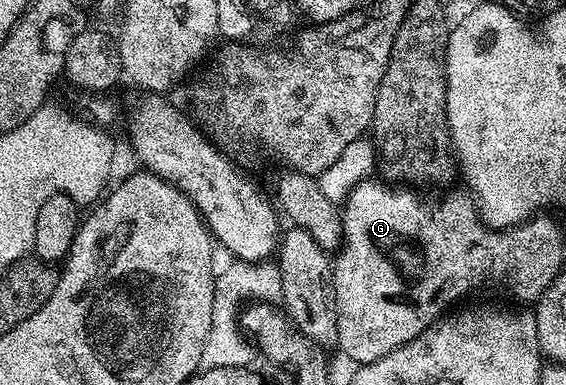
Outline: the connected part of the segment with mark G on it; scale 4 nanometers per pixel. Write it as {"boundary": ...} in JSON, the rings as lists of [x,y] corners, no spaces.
{"boundary":[[[365,179],[359,182],[341,206],[342,243],[336,253],[338,258],[335,256],[332,261],[334,312],[337,314],[339,331],[337,348],[343,349],[358,365],[372,363],[376,359],[396,351],[404,343],[416,339],[429,325],[433,325],[451,308],[450,304],[454,305],[462,301],[458,293],[462,294],[462,289],[466,289],[466,285],[470,285],[470,277],[466,277],[466,273],[470,273],[470,269],[474,269],[474,241],[478,241],[478,237],[482,237],[483,222],[478,215],[478,206],[469,192],[450,193],[447,197],[440,198],[434,206],[430,206],[424,198],[417,197],[416,194],[409,193],[406,189],[393,189],[390,185],[381,185],[380,182],[374,180]]]}

